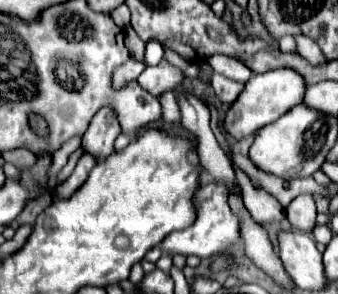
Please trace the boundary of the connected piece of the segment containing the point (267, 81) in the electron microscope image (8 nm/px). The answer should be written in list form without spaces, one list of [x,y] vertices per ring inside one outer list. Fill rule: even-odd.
[[[278,68],[278,70],[264,72],[264,74],[256,74],[246,82],[246,88],[238,96],[238,100],[232,104],[232,108],[228,110],[224,118],[224,128],[234,140],[242,140],[250,136],[252,132],[260,130],[262,126],[284,116],[296,104],[300,104],[304,100],[304,92],[306,92],[304,78],[296,70]]]

